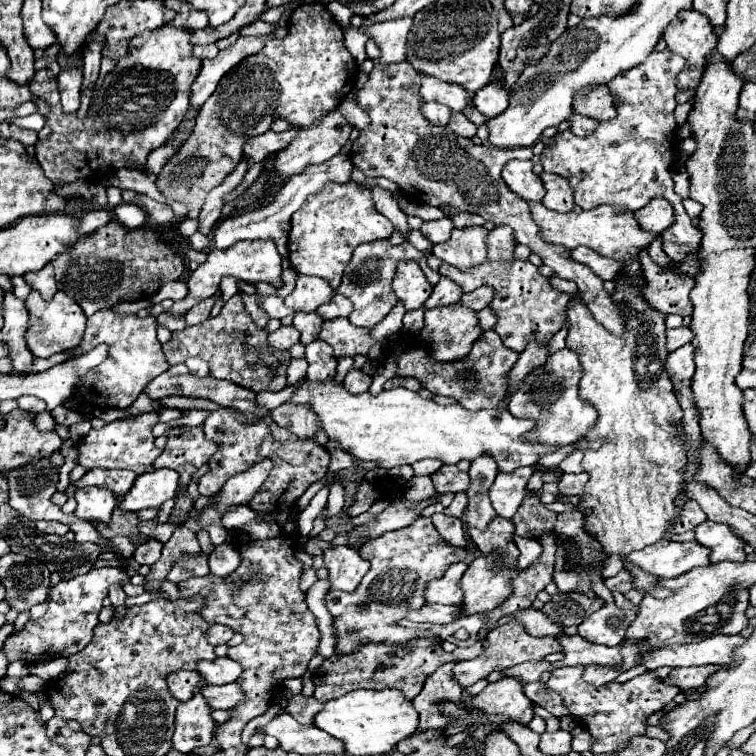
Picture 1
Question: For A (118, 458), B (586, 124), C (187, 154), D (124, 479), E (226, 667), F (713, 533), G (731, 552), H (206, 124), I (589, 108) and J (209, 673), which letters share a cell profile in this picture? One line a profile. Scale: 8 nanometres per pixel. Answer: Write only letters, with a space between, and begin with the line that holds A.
A
B
C H
D
E J
F G
I

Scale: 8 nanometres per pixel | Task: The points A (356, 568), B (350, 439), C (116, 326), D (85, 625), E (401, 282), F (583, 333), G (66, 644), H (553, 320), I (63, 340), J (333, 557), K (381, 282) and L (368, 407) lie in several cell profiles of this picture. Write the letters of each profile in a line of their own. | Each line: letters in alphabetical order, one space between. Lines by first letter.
A J
B L
C
D G
E
F
H
I
K

